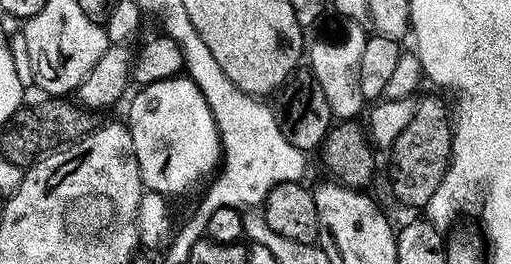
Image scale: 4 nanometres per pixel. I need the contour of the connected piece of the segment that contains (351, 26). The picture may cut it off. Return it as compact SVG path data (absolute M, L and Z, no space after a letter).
M342 19L340 23L334 36L321 36L314 44L312 41L308 45L307 68L319 82L319 86L323 86L327 106L331 106L334 117L338 121L352 121L360 117L361 107L365 108L367 104L363 90L359 90L359 62L363 62L367 33L354 20Z

